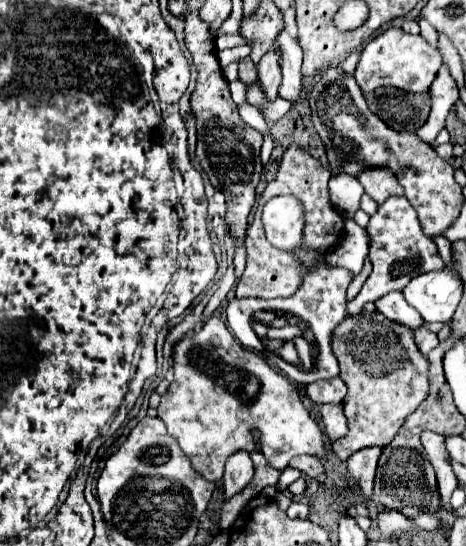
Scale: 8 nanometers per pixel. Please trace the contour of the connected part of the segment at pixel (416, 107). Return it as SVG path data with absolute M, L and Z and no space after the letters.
M377 88L365 96L371 112L381 120L387 120L393 128L417 132L429 116L431 102L429 92L407 94L397 88Z

